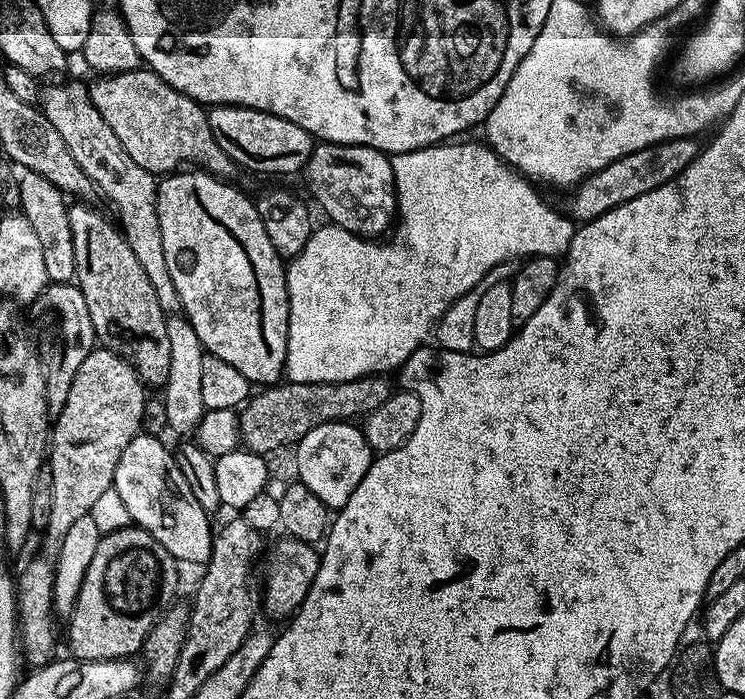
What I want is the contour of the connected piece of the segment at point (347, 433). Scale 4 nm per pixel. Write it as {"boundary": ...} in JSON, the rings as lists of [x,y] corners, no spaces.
{"boundary":[[[352,422],[314,426],[314,430],[310,430],[310,434],[306,434],[295,445],[294,452],[299,483],[310,486],[310,490],[314,490],[314,494],[318,494],[318,498],[322,498],[330,510],[339,510],[346,506],[346,502],[350,502],[350,494],[358,490],[358,482],[362,482],[374,459],[363,427]]]}

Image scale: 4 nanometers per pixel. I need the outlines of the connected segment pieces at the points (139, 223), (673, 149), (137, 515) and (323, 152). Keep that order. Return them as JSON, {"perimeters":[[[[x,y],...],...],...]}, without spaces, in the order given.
{"perimeters":[[[[72,80],[61,88],[45,87],[41,91],[38,107],[46,118],[50,118],[54,130],[62,134],[66,150],[74,154],[74,162],[78,162],[78,166],[82,166],[82,170],[92,179],[95,191],[101,192],[112,203],[125,242],[130,250],[134,250],[134,258],[138,258],[142,270],[146,270],[146,278],[150,278],[154,294],[158,294],[158,306],[162,306],[165,314],[179,313],[178,290],[174,290],[174,281],[170,279],[170,270],[166,267],[166,254],[162,254],[162,226],[158,226],[156,205],[157,177],[142,170],[142,166],[138,166],[138,162],[122,150],[122,142],[118,142],[114,130],[106,126],[102,114],[98,114],[92,105],[85,85]]],[[[683,136],[634,150],[634,154],[626,154],[625,157],[610,162],[610,166],[602,166],[602,170],[587,176],[581,184],[575,185],[570,192],[572,201],[569,202],[568,208],[572,211],[576,222],[587,222],[598,218],[614,210],[614,206],[622,206],[622,202],[630,202],[630,198],[650,194],[650,190],[658,190],[658,186],[682,174],[682,170],[686,170],[686,166],[694,162],[699,149],[697,137]]],[[[147,434],[135,436],[130,446],[122,450],[122,458],[118,458],[118,466],[114,470],[113,488],[125,503],[129,519],[137,527],[147,530],[179,563],[188,562],[197,566],[207,563],[212,556],[214,535],[214,526],[212,528],[210,524],[211,517],[194,497],[189,482],[182,475],[182,470],[178,470],[175,455],[171,451],[164,452],[164,444],[158,437]]],[[[320,142],[315,145],[306,162],[302,179],[308,183],[307,195],[314,201],[315,207],[328,215],[327,219],[340,228],[350,230],[356,236],[380,238],[393,227],[397,219],[396,183],[389,153],[379,152],[377,148],[361,144],[330,144]]]]}

